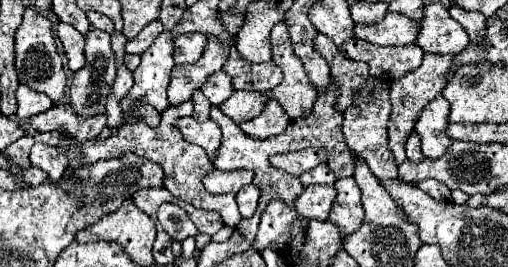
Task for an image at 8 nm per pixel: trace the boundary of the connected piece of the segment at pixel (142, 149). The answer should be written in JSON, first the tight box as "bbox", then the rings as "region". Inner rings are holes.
{"bbox":[81,101,243,227],"region":[[[187,101],[187,103],[181,103],[177,107],[169,107],[167,111],[163,111],[161,115],[161,123],[159,127],[147,127],[143,121],[139,123],[127,123],[125,127],[121,129],[115,129],[111,133],[111,137],[105,141],[105,143],[97,143],[95,139],[91,141],[85,141],[81,143],[81,149],[83,149],[83,163],[89,165],[89,163],[95,163],[95,161],[101,161],[101,159],[111,159],[111,157],[123,157],[127,153],[133,153],[137,157],[143,157],[143,159],[149,159],[149,161],[155,161],[163,167],[165,171],[165,179],[163,179],[163,185],[177,197],[177,199],[183,199],[185,203],[191,203],[193,207],[199,207],[199,209],[209,209],[209,211],[217,211],[221,215],[221,219],[225,221],[227,227],[237,227],[237,223],[243,219],[241,213],[239,213],[239,207],[237,207],[237,199],[233,193],[229,195],[211,195],[205,187],[203,187],[203,177],[213,171],[213,161],[207,157],[207,153],[197,147],[197,145],[191,145],[183,139],[183,135],[179,135],[177,131],[177,121],[181,117],[187,117],[193,113],[193,105]]]}

